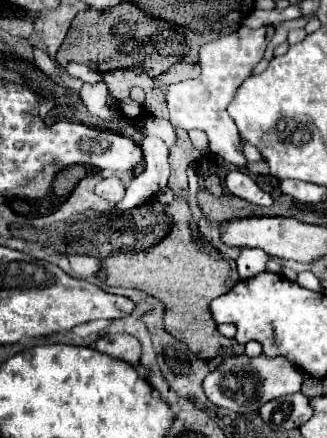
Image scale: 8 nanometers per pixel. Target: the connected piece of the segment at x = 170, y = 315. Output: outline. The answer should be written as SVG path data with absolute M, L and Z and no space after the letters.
M174 200L166 206L166 214L174 220L172 230L162 238L156 246L142 252L114 252L100 260L98 278L102 278L108 286L136 288L164 304L164 328L176 340L184 342L196 356L204 360L212 360L224 354L224 348L232 344L232 340L224 338L216 330L216 322L208 310L208 304L234 286L230 282L232 264L222 258L214 248L200 246L194 238L194 224L190 222L190 208L186 200Z

